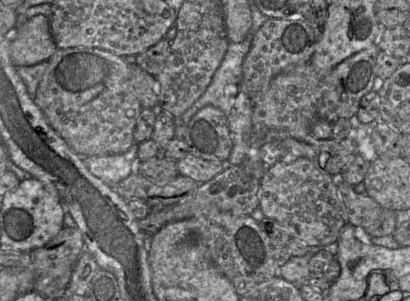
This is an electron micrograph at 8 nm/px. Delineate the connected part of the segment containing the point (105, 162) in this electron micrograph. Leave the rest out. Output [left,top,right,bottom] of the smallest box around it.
[85,143,138,187]

